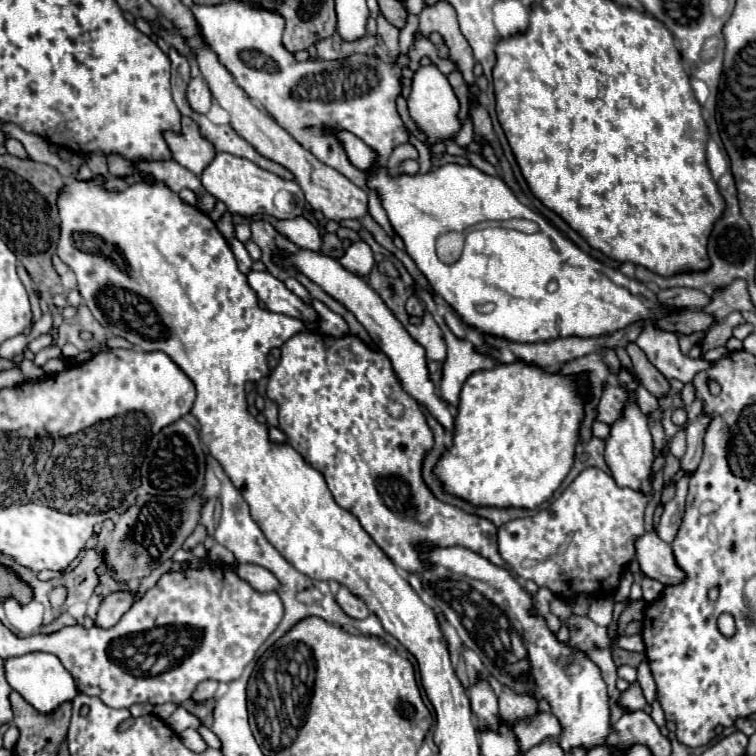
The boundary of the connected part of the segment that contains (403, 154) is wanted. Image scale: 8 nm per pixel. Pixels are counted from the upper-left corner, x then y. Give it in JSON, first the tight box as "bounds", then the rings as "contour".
{"bounds":[387,143,418,173],"contour":[[[409,143],[399,145],[390,156],[390,162],[387,163],[387,167],[391,173],[395,172],[399,164],[407,159],[417,159],[418,152],[414,146]]]}

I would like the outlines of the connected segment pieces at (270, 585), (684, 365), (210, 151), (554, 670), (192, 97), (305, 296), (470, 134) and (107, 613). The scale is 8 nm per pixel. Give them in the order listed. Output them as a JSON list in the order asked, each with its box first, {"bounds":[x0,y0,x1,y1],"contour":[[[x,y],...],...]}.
[{"bounds":[235,563,279,591],"contour":[[[237,563],[237,565],[235,565],[235,571],[237,571],[239,577],[243,577],[243,579],[245,579],[253,589],[257,589],[257,591],[273,591],[273,589],[279,587],[277,577],[275,577],[271,571],[259,567],[259,565]]]},{"bounds":[635,325,711,383],"contour":[[[647,325],[635,343],[667,379],[689,383],[699,371],[707,371],[711,367],[711,363],[705,359],[689,359],[683,355],[679,351],[677,335],[659,331],[655,325]]]},{"bounds":[165,117,215,175],"contour":[[[183,117],[181,125],[183,125],[181,133],[167,131],[165,141],[167,141],[169,149],[173,151],[173,159],[179,165],[183,165],[185,169],[189,169],[191,173],[199,175],[213,161],[215,147],[211,141],[207,141],[201,135],[199,125],[193,119]]]},{"bounds":[421,549,611,751],"contour":[[[433,549],[423,557],[433,565],[421,575],[423,589],[443,609],[461,641],[481,657],[485,673],[493,683],[547,699],[551,713],[559,717],[563,725],[559,741],[565,751],[571,747],[591,749],[603,745],[611,725],[607,687],[601,679],[599,667],[583,653],[559,643],[547,629],[543,617],[529,615],[533,597],[505,569],[469,549]]]},{"bounds":[187,79,211,113],"contour":[[[191,79],[189,87],[187,87],[187,99],[193,111],[197,113],[207,113],[211,107],[211,91],[209,87],[203,83],[203,79]]]},{"bounds":[284,277,312,304],"contour":[[[294,277],[288,278],[284,283],[289,290],[291,290],[293,293],[295,293],[301,299],[303,299],[303,301],[311,304],[312,298],[310,297],[309,292]]]},{"bounds":[455,115,475,147],"contour":[[[471,115],[463,121],[463,127],[459,129],[457,137],[455,137],[455,143],[461,145],[461,147],[467,147],[475,137],[475,131],[473,131],[473,121],[471,121]]]},{"bounds":[95,591,135,627],"contour":[[[115,591],[115,593],[109,593],[103,599],[101,607],[99,607],[95,623],[99,627],[111,627],[111,625],[115,625],[121,619],[121,615],[131,609],[133,603],[135,603],[133,591]]]}]

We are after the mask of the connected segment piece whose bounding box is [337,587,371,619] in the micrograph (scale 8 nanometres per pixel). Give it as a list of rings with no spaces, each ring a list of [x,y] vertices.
[[[341,587],[341,589],[339,589],[337,601],[339,601],[341,609],[343,609],[349,617],[353,617],[353,619],[365,619],[365,617],[371,613],[371,611],[367,609],[365,601],[359,599],[357,595],[353,595],[347,587]]]

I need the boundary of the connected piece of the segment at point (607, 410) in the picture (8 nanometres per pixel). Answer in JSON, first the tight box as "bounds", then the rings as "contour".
{"bounds":[597,383,629,425],"contour":[[[607,383],[605,391],[603,391],[603,397],[599,401],[599,407],[597,407],[597,411],[599,411],[597,419],[607,423],[607,425],[613,425],[617,419],[621,419],[627,399],[629,399],[629,395],[621,385]]]}

